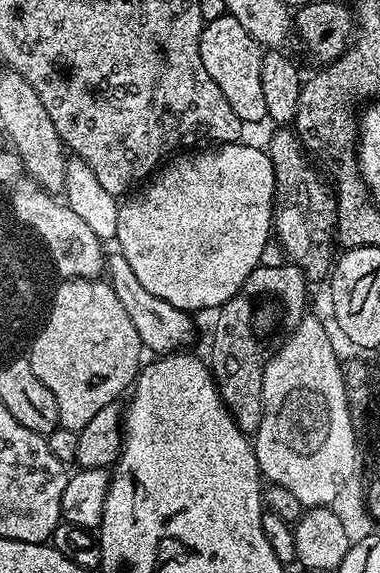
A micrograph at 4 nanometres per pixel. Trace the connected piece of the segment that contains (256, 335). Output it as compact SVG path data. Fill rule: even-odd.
M286 262L282 266L258 267L215 313L210 371L216 379L216 389L224 399L225 408L246 434L254 434L260 428L264 409L264 367L272 353L284 343L284 337L304 318L304 304L309 303L308 287L305 272L295 264Z

